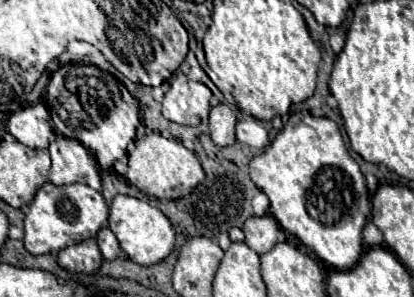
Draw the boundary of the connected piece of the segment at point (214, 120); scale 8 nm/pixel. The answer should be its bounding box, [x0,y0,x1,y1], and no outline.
[209,105,237,147]

